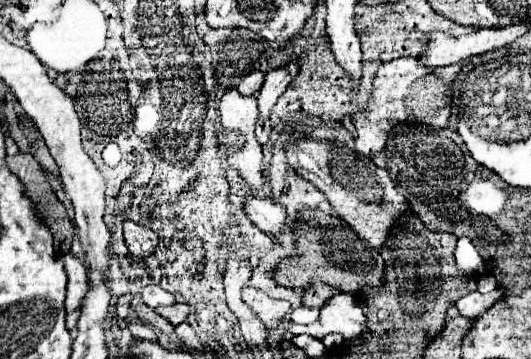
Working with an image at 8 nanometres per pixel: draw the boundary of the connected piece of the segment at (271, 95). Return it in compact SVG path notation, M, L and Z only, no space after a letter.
M288 63L286 67L274 69L266 75L266 81L258 93L258 109L260 109L260 119L270 117L278 97L286 91L286 87L292 83L292 79L298 75L298 63Z

